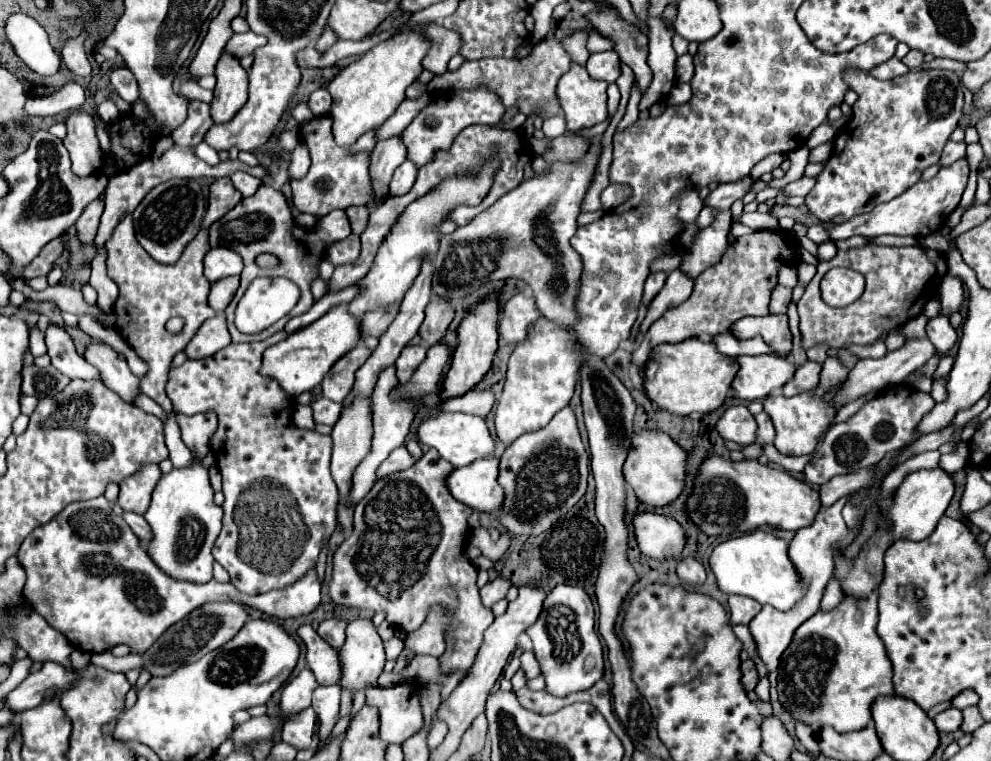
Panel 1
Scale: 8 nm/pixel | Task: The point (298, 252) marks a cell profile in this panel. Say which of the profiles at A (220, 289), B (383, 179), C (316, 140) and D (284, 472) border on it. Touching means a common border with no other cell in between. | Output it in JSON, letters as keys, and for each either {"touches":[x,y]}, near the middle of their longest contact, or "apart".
{"A":{"touches":[234,294]},"B":"apart","C":{"touches":[332,210]},"D":{"touches":[246,341]}}

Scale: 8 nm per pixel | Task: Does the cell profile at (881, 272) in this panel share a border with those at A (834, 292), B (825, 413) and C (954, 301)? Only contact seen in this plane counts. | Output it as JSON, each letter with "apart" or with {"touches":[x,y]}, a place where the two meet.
{"A":{"touches":[854,300]},"B":"apart","C":{"touches":[939,284]}}

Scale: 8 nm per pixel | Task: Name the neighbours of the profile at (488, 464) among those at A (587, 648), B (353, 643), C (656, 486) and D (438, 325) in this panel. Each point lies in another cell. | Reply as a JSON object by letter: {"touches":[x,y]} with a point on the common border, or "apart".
{"A":"apart","B":"apart","C":"apart","D":"apart"}

